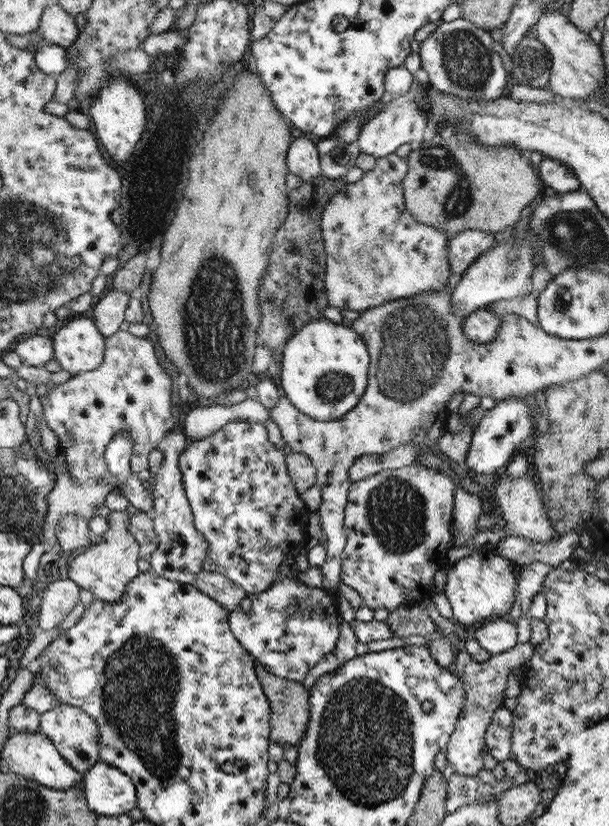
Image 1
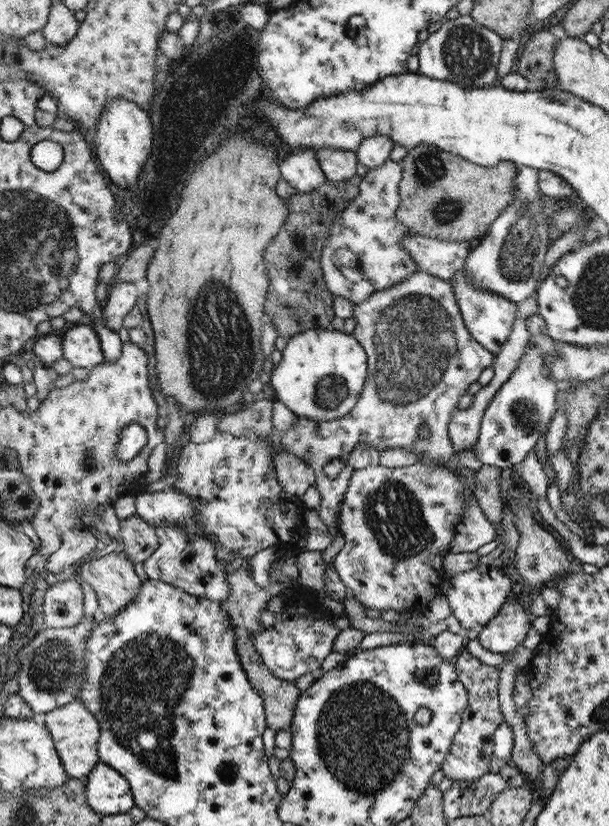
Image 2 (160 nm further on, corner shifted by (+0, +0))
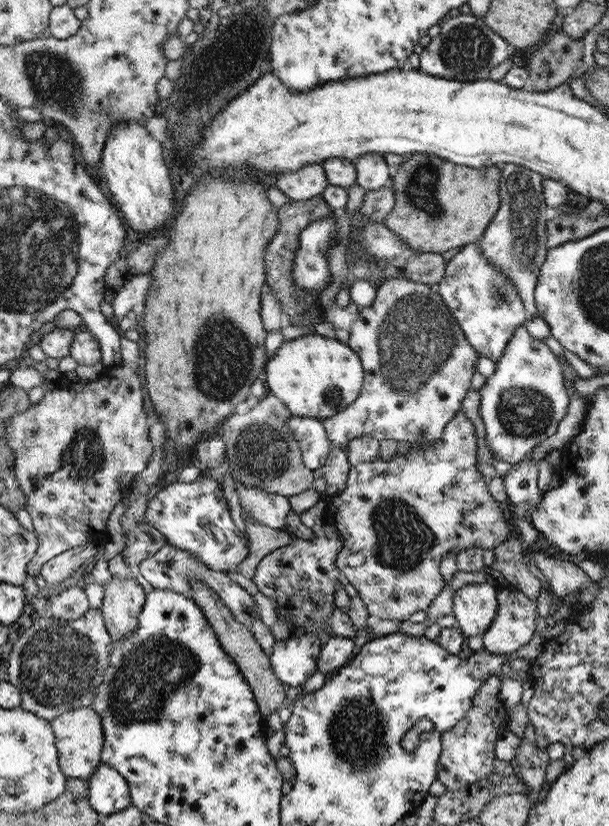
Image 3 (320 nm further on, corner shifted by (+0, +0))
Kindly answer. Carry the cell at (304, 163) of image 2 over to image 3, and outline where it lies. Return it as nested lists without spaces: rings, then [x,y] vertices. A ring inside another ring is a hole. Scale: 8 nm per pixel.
[[[309,164],[296,172],[285,172],[272,181],[291,200],[308,200],[322,195],[330,181],[321,164]]]

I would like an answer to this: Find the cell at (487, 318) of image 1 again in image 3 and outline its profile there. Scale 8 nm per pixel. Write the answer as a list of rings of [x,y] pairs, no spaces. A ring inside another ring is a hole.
[[[474,242],[451,253],[444,278],[435,286],[451,313],[481,356],[497,361],[514,338],[515,330],[524,325],[526,308],[515,284],[483,253],[480,242]]]

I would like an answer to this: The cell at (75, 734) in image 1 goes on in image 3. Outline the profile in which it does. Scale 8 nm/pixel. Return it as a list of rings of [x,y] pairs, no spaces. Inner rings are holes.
[[[93,707],[72,710],[52,721],[57,734],[57,743],[64,772],[70,779],[90,780],[103,763],[106,732],[103,716]]]

